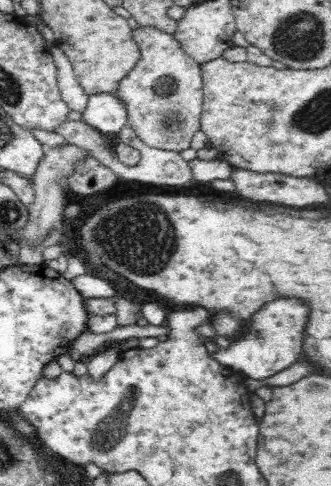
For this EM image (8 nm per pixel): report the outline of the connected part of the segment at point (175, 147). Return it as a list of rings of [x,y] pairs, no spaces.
[[[141,26],[132,30],[139,43],[141,60],[119,82],[119,95],[128,108],[128,125],[149,147],[179,152],[190,147],[192,138],[200,130],[203,81],[200,64],[195,62],[173,34]]]

